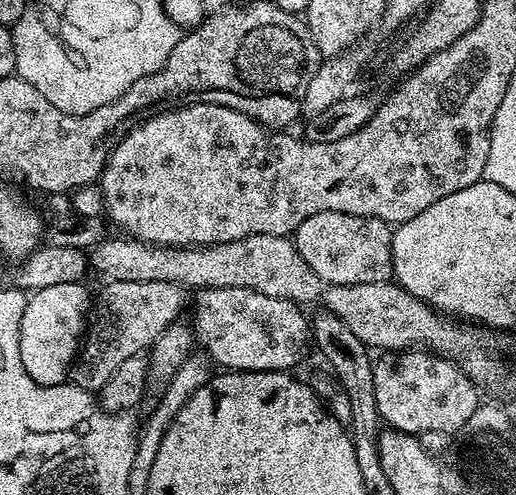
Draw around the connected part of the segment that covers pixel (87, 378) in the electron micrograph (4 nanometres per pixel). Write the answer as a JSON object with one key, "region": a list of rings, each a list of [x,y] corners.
{"region":[[[109,281],[91,303],[87,316],[87,326],[83,332],[83,342],[79,348],[79,357],[74,359],[71,368],[72,386],[90,393],[100,392],[101,387],[127,361],[127,357],[135,357],[148,352],[156,339],[161,336],[167,325],[178,322],[181,306],[185,303],[186,292],[175,283],[163,281]]]}

